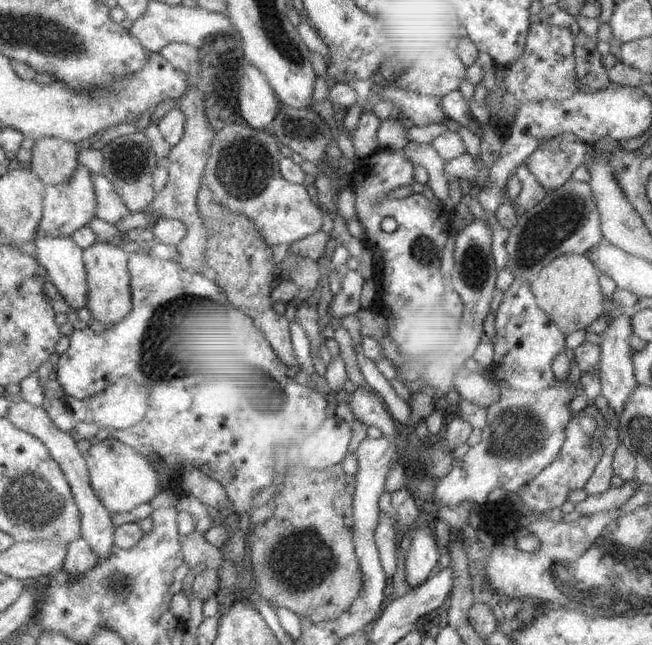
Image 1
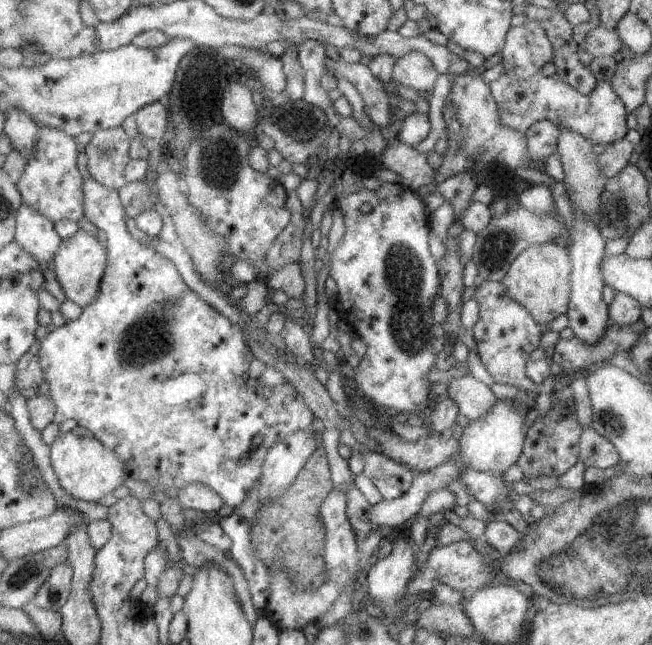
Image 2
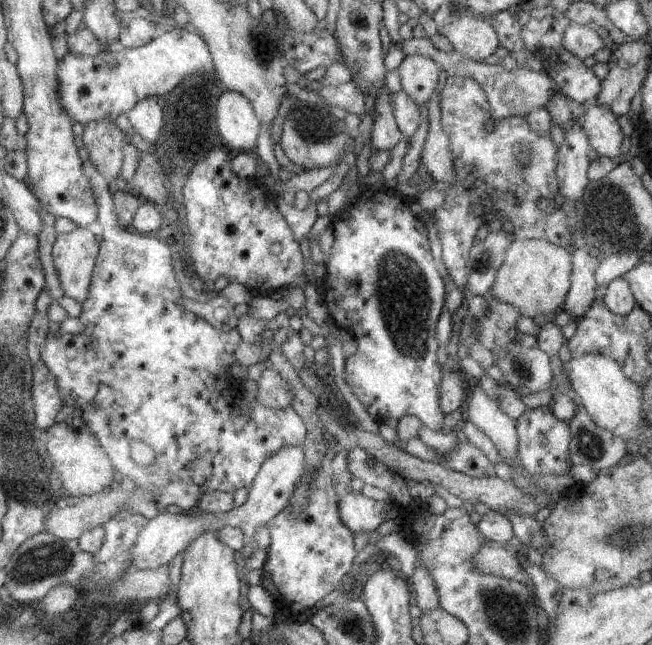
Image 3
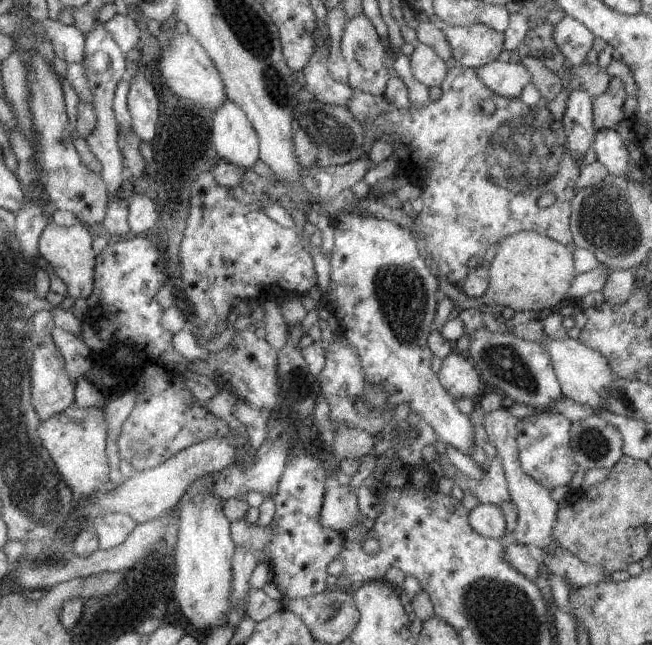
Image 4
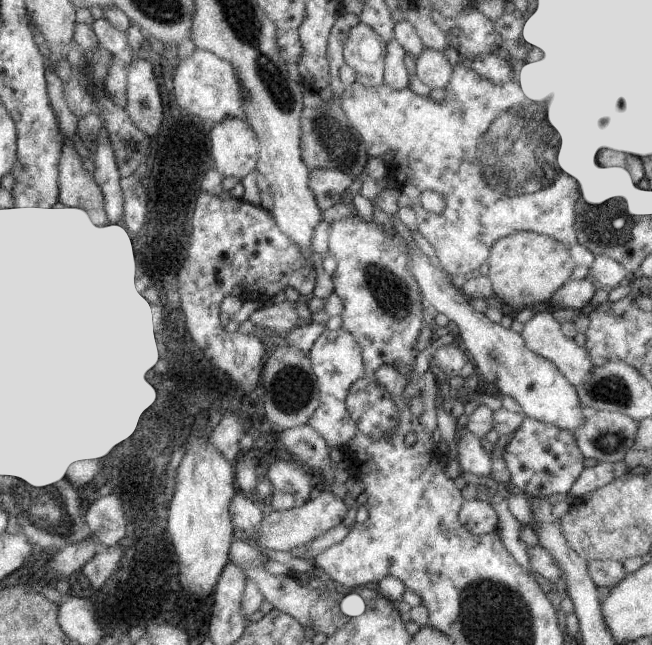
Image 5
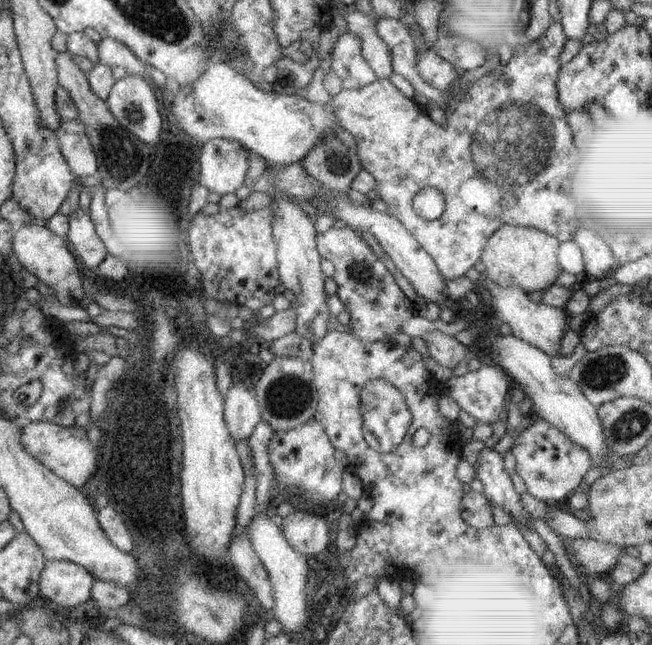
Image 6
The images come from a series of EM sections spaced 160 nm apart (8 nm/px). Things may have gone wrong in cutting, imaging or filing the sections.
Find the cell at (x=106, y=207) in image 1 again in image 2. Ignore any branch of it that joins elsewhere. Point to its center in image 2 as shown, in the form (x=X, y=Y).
(x=161, y=378)

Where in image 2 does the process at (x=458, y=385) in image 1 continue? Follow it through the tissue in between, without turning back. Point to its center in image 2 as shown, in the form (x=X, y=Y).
(x=474, y=399)

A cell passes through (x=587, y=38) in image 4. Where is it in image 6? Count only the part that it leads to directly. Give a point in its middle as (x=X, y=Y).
(x=506, y=156)

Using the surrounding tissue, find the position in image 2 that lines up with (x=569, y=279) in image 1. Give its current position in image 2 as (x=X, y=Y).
(x=547, y=274)

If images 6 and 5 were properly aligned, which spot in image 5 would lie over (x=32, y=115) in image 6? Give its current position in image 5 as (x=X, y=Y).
(x=41, y=97)

